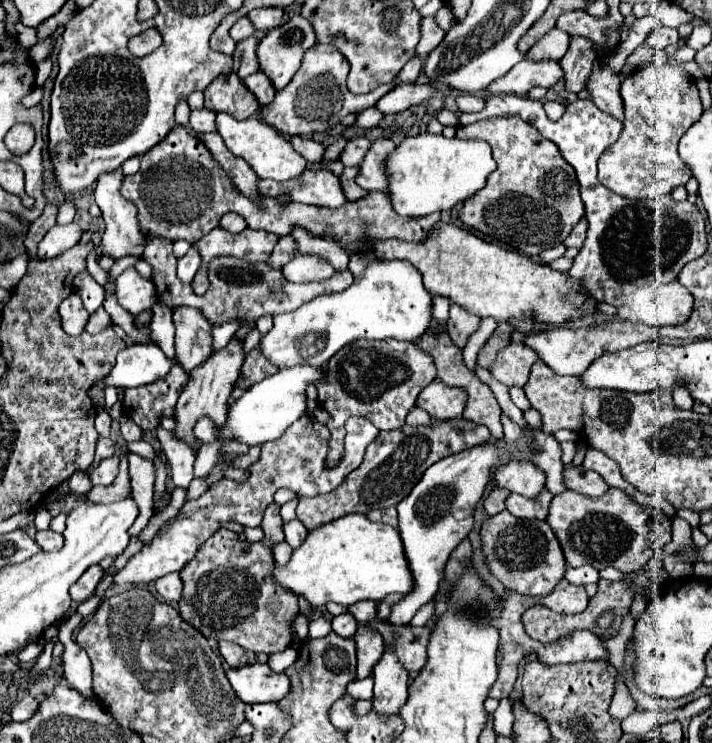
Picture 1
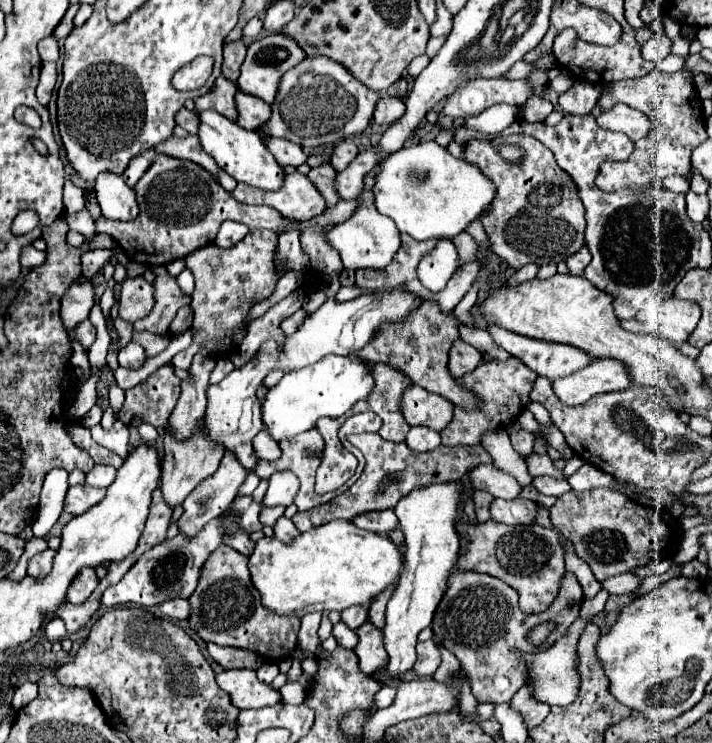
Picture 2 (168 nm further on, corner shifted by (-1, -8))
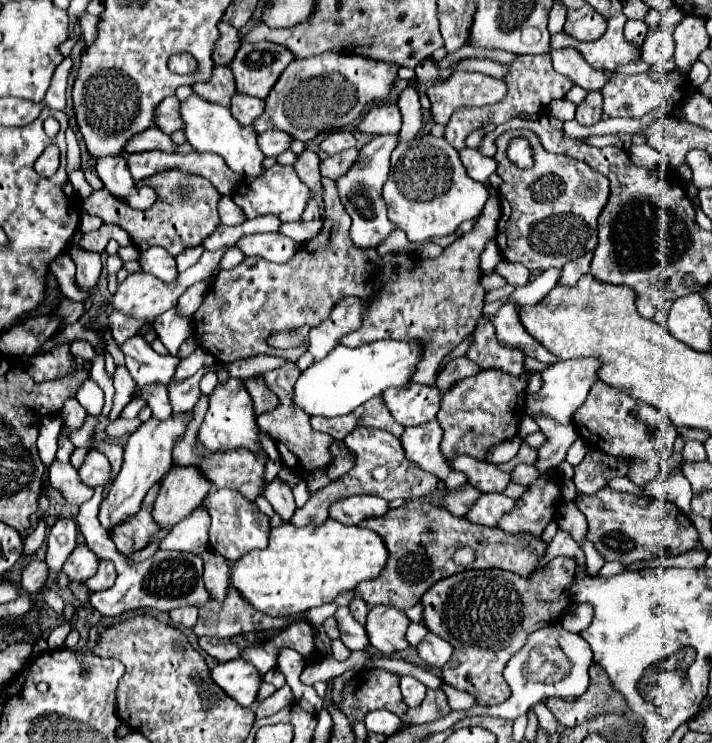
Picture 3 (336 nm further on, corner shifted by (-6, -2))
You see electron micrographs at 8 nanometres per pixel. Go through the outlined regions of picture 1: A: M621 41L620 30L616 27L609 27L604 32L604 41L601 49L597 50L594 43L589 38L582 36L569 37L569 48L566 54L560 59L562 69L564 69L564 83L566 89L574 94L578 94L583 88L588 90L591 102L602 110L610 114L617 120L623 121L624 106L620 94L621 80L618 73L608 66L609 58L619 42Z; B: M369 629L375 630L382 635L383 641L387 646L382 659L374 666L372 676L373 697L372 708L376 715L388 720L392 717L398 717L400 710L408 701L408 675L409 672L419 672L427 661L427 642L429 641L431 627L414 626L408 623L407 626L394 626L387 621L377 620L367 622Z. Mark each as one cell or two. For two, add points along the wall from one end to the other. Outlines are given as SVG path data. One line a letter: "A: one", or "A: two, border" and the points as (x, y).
A: two, border (598, 50), (589, 75), (586, 78), (585, 87)
B: two, border (387, 649), (394, 654), (398, 663), (408, 672)

